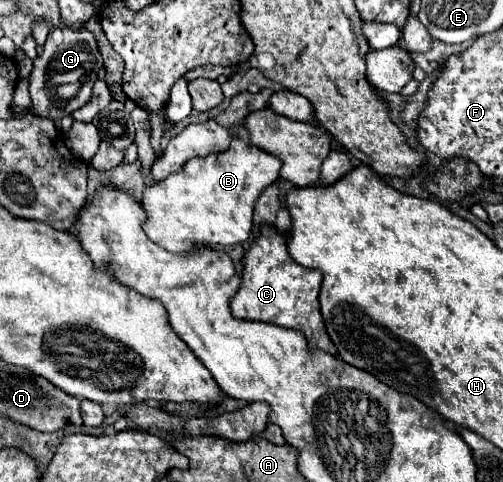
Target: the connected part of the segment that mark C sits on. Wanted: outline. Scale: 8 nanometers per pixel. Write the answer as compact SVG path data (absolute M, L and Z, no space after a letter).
M262 225L260 233L262 235L250 245L244 257L242 287L232 299L232 315L244 321L262 321L278 327L298 329L308 339L310 349L322 349L330 355L336 355L336 347L324 329L324 321L318 305L322 273L298 265L288 255L284 233L276 233L274 227L270 225Z

